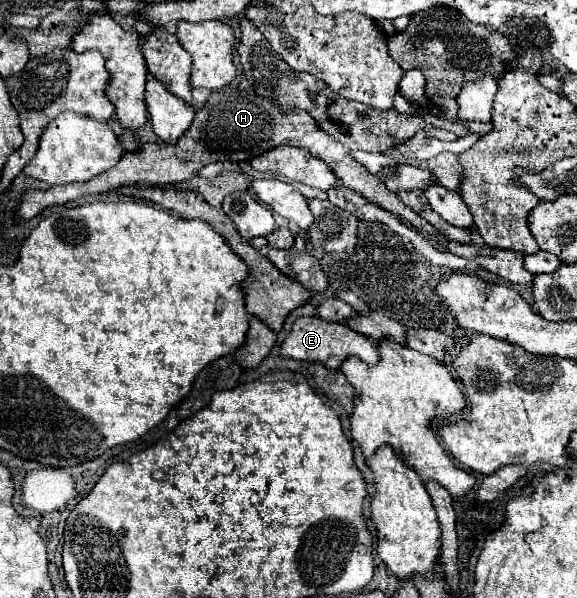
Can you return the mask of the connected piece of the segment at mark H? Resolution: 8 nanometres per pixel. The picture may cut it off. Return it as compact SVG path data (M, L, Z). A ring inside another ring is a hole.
M225 87L225 89L211 93L209 101L197 111L197 117L195 117L191 129L173 147L169 147L167 143L145 143L143 147L139 147L135 151L125 153L123 159L115 167L111 167L111 171L105 171L87 183L55 185L55 187L49 187L47 191L29 189L23 195L21 205L17 207L17 219L31 219L51 205L67 203L67 201L73 201L81 195L95 195L95 193L111 191L119 185L135 185L135 183L161 185L161 183L187 181L187 179L195 177L209 163L249 161L255 155L261 155L275 145L291 145L291 147L299 147L299 149L309 151L313 157L325 161L335 171L335 175L345 183L347 189L359 193L369 203L379 205L381 209L399 215L405 223L409 223L413 229L423 233L425 239L435 239L435 237L445 239L439 231L435 231L435 227L431 227L431 223L427 223L425 219L415 215L415 211L411 211L409 207L399 203L399 197L395 193L387 191L387 187L383 185L383 181L379 177L367 173L339 141L331 139L331 135L325 135L315 125L315 119L311 119L311 115L307 115L299 109L291 109L289 113L281 113L279 103L273 103L271 99L261 99L255 93L245 93L237 87L235 89Z

